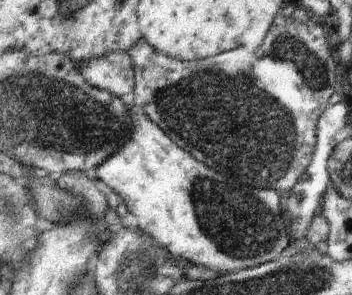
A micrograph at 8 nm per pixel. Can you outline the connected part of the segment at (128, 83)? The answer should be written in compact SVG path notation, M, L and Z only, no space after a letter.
M110 51L80 65L78 73L100 90L121 98L134 90L132 59L122 51Z

